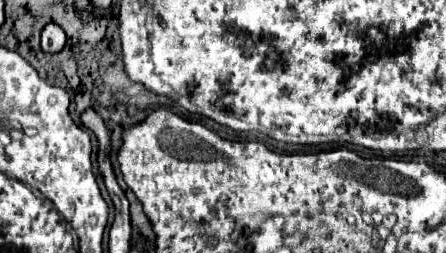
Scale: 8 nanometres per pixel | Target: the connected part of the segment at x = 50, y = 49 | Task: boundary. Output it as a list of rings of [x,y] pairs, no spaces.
[[[47,24],[47,28],[43,28],[43,32],[41,32],[41,50],[45,54],[61,52],[65,48],[65,42],[67,42],[67,36],[59,26]]]

